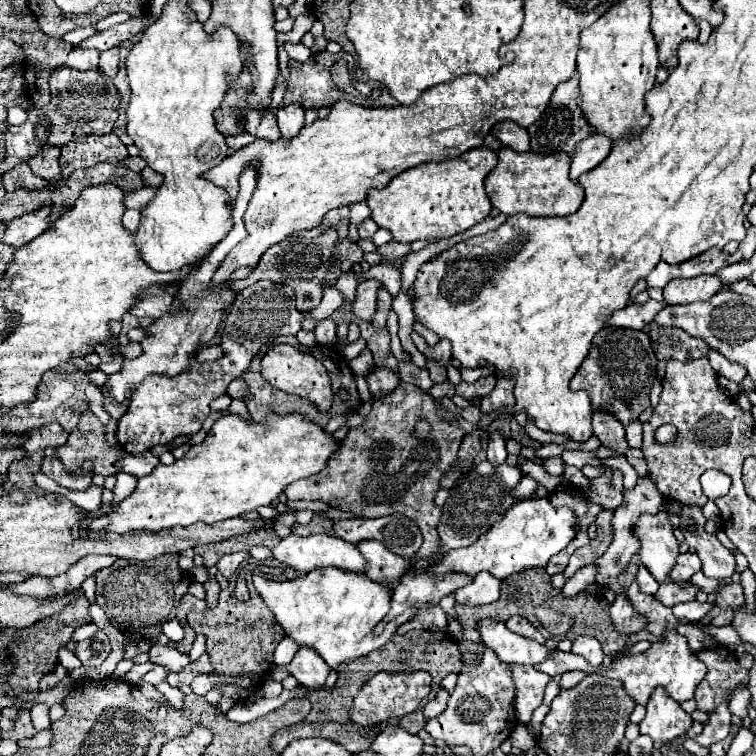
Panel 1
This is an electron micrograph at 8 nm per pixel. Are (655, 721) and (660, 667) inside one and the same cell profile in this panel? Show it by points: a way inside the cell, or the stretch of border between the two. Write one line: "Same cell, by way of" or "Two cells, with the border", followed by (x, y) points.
Two cells, with the border (645, 706), (652, 692), (655, 692), (656, 688), (659, 687), (662, 687), (669, 697), (680, 703)

